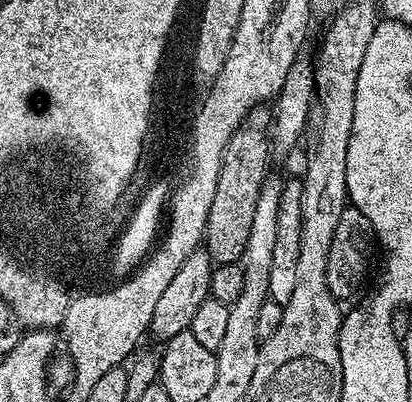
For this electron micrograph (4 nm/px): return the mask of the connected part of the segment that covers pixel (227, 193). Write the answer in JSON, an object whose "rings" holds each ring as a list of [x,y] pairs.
{"rings":[[[266,105],[254,106],[233,132],[229,144],[225,144],[221,176],[217,176],[217,193],[213,195],[213,208],[209,208],[205,235],[205,249],[211,255],[212,263],[239,262],[243,257],[253,228],[257,196],[261,196],[261,188],[269,178],[267,165],[273,162],[272,121],[272,111]]]}

